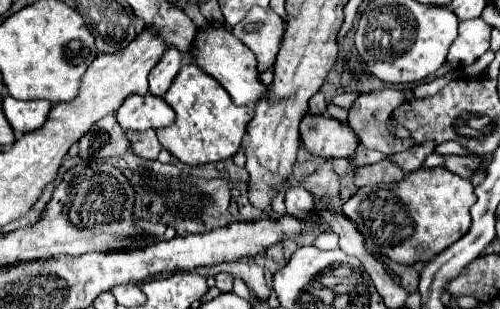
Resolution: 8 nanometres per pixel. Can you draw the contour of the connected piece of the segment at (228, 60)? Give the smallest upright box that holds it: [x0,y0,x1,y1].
[191,25,269,105]

